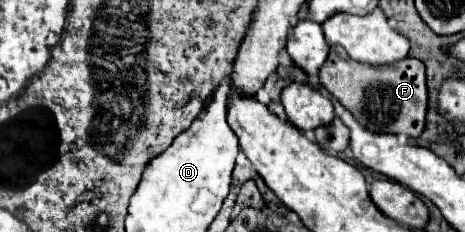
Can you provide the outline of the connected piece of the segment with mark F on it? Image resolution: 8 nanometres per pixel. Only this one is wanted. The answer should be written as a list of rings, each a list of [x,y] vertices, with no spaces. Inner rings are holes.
[[[335,45],[319,69],[319,83],[373,133],[403,133],[407,137],[419,137],[425,129],[427,85],[425,65],[419,59],[407,57],[391,65],[363,65],[353,61],[343,47]]]

